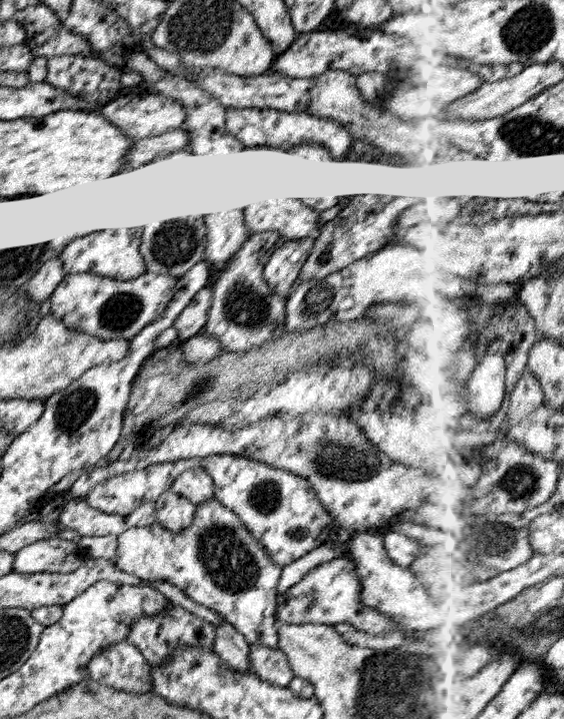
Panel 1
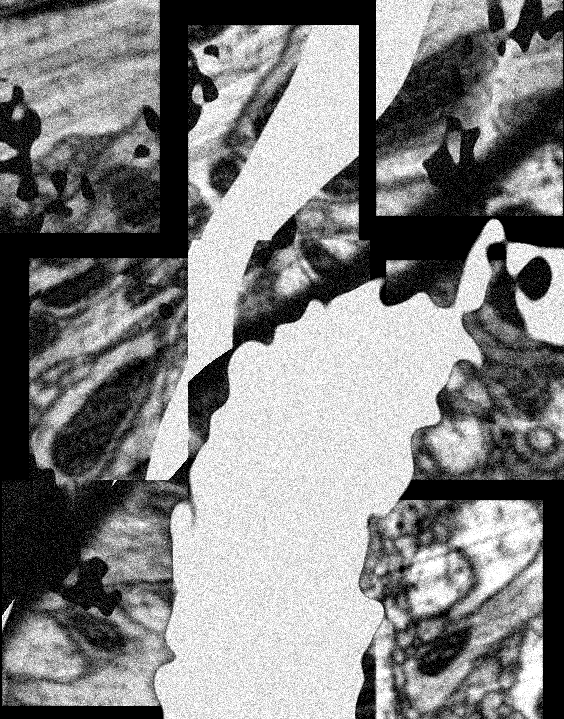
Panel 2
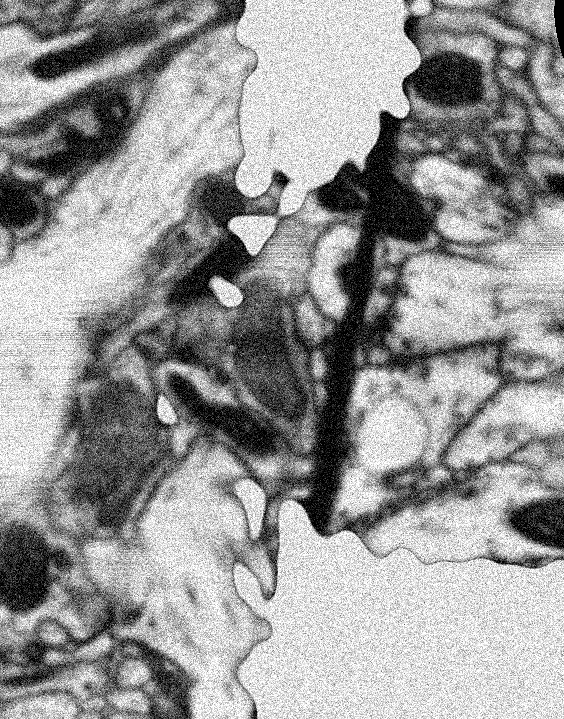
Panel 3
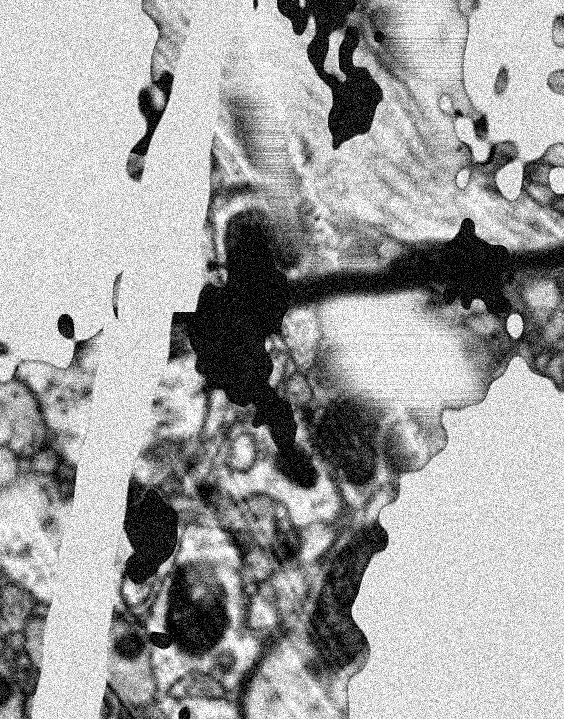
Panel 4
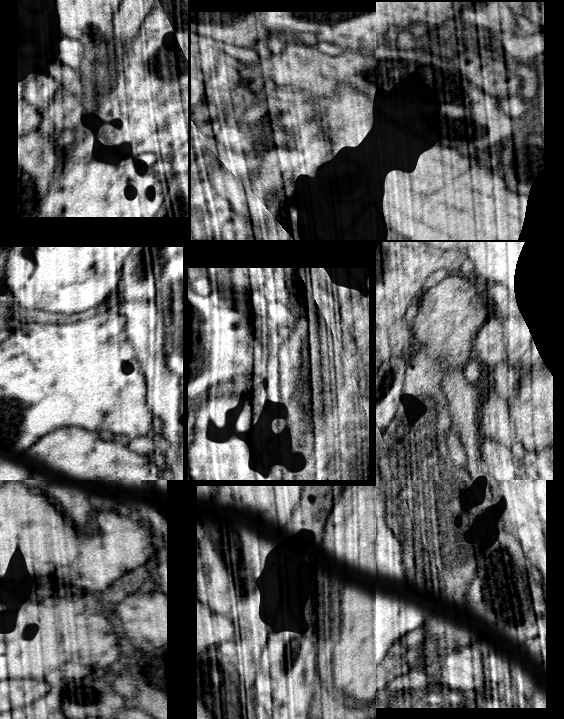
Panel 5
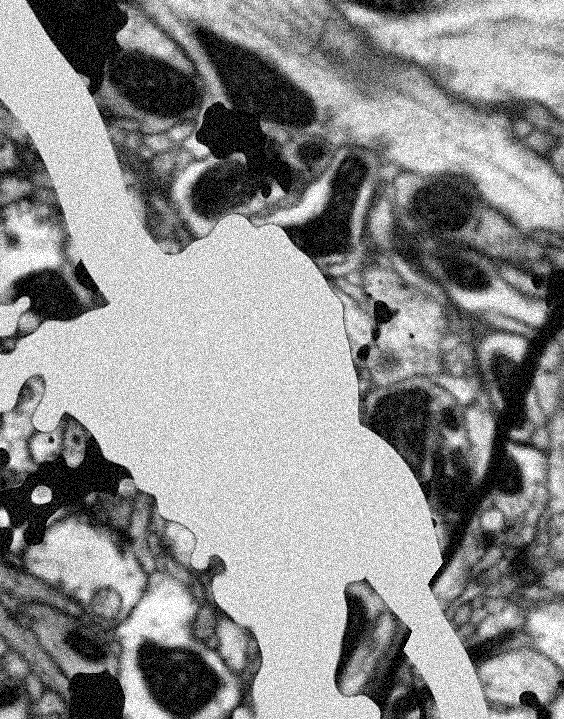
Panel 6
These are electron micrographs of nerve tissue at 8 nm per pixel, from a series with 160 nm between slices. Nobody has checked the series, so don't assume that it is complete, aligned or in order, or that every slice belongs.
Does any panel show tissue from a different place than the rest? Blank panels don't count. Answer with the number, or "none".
1

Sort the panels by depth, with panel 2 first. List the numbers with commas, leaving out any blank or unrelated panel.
2, 6, 4, 3, 5

